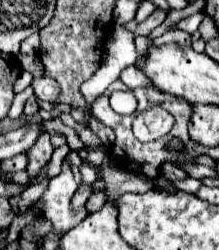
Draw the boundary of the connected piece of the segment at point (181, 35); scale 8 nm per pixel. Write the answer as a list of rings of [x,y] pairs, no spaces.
[[[175,29],[169,30],[161,37],[156,38],[153,43],[155,46],[161,46],[167,43],[177,43],[183,47],[190,46],[192,44],[191,35],[183,30]]]

